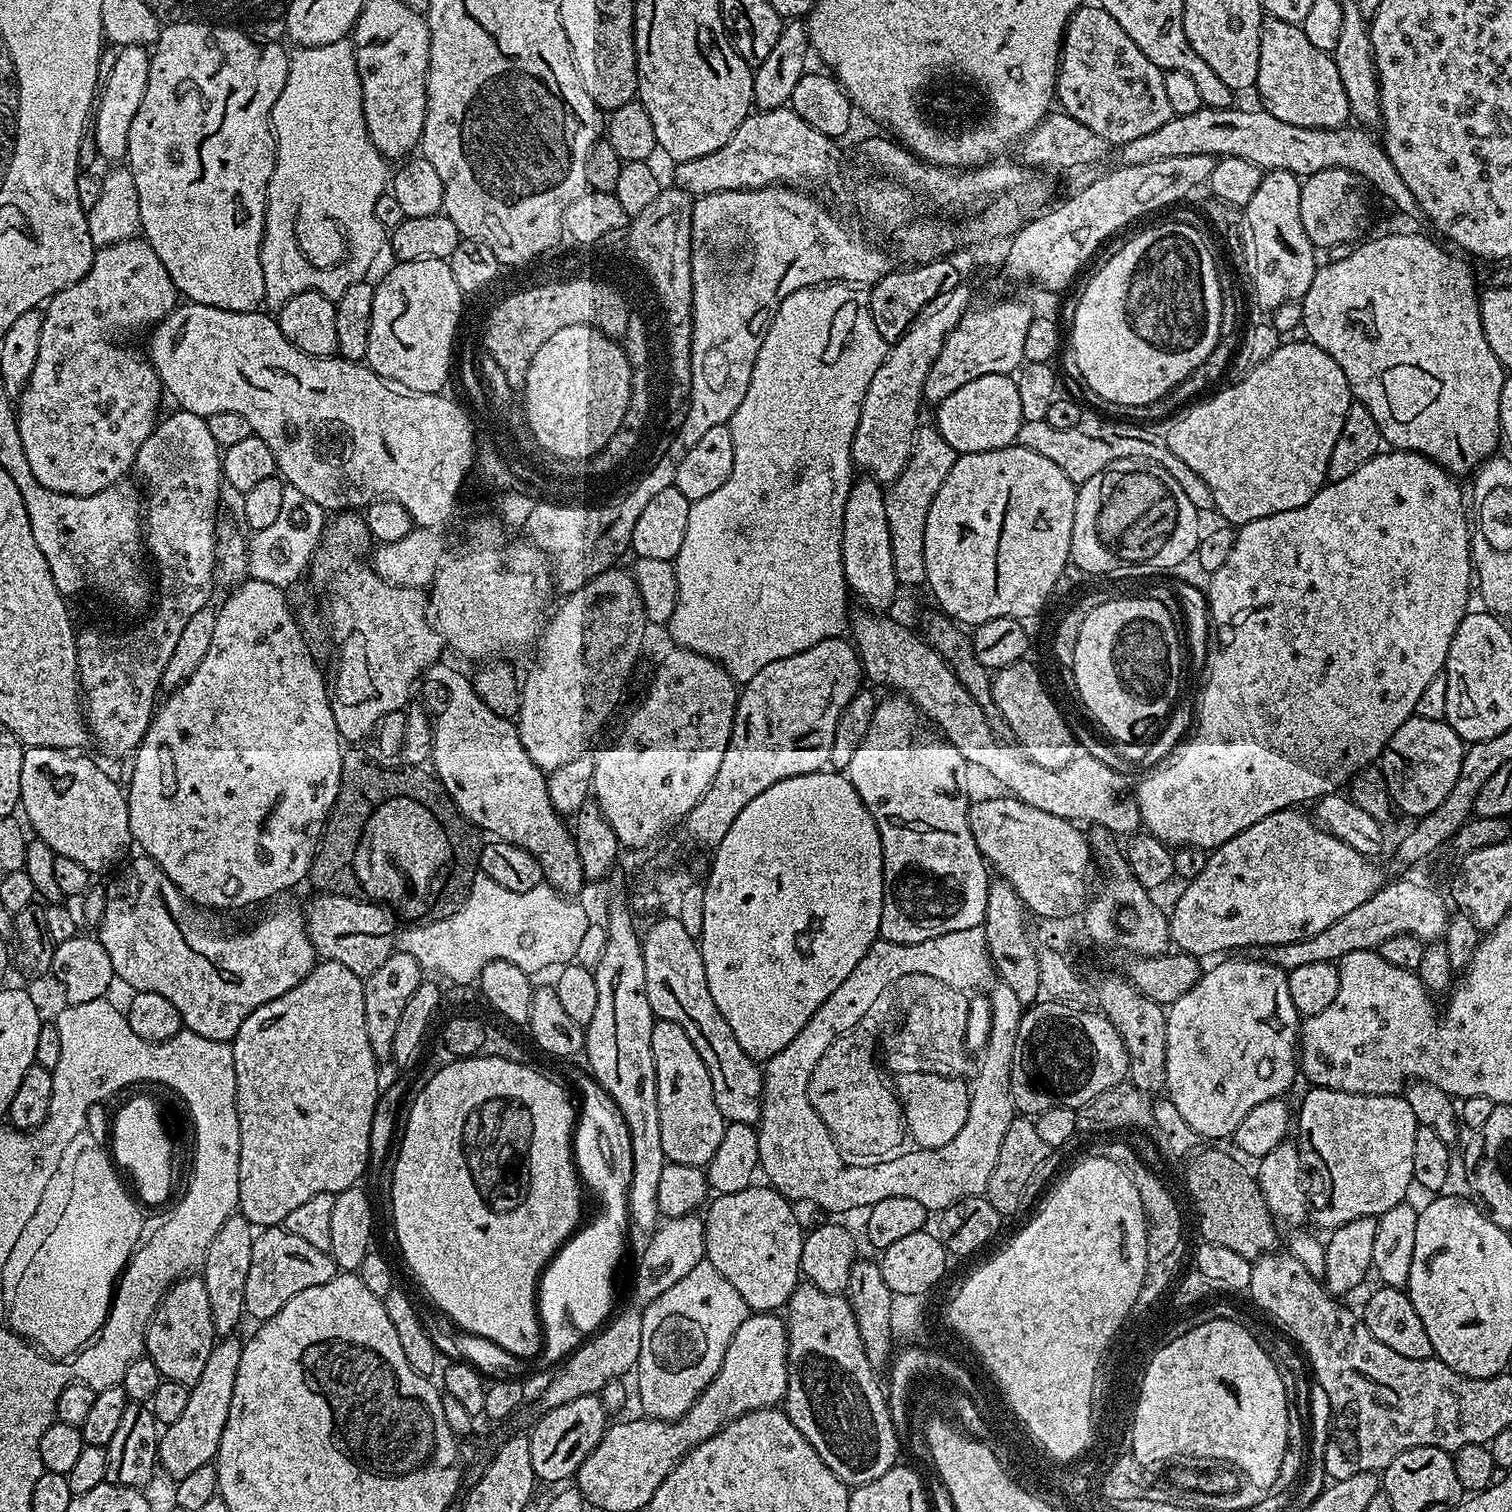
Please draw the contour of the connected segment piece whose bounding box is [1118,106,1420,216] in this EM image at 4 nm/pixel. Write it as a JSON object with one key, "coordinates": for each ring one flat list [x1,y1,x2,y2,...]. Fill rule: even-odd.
{"coordinates":[[1206,108,1194,110,1194,114,1185,116,1172,115,1158,130,1150,134,1142,134,1134,138,1134,142,1119,145,1119,163,1123,166,1142,166,1151,160,1162,158,1182,158,1202,154,1219,158,1233,156,1246,158,1246,162,1254,162,1262,170,1286,170,1293,172,1298,178,1314,175,1324,168,1341,168,1360,177,1369,189,1371,187,1380,196,1385,196,1394,207,1406,215,1417,215,1420,212,1418,202,1410,190,1406,190,1406,182,1398,174,1394,162,1386,154,1383,143,1371,137,1369,131,1359,126,1342,128,1306,128,1290,126,1290,122,1278,122,1274,114,1257,110,1247,112,1244,108]]}

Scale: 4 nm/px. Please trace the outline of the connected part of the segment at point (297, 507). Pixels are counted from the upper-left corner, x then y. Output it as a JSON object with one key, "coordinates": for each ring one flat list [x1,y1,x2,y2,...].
{"coordinates":[[288,488,286,496,288,501,282,506,274,526,266,526,266,530,252,532,246,543,248,576,258,582,270,582,270,586,288,590,303,572,305,575,306,569,311,565,312,553,320,543,320,534,326,523,326,510,318,506,318,502,306,498,302,490]]}

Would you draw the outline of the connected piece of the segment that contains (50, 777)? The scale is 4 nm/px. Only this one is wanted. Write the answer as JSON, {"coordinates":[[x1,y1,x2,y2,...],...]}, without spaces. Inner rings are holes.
{"coordinates":[[36,747,27,748,23,754,22,760,22,771,21,771,21,785,20,790,20,806,24,812,35,832,35,837,39,840,46,842,50,846,53,853,57,856,68,857,78,862,79,865,83,866,90,874,96,874,96,872,102,872,112,867,116,862,121,863,127,852,129,846,133,845,132,831,129,826,129,806,127,795,120,787,114,782,113,778,108,776,92,759,86,758,84,755,78,752,70,751,69,749,52,748,52,747]]}

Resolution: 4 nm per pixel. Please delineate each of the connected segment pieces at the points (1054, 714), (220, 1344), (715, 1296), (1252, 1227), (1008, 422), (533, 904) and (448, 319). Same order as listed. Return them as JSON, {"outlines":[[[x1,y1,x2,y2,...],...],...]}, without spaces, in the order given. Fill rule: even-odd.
{"outlines":[[[1028,658,1019,660,992,676,992,700,998,706,1000,720,1008,723,1015,737,1012,738,1024,755,1047,770,1058,770,1077,757,1078,745,1052,701,1051,691,1044,689,1044,680,1030,661]],[[229,1334,217,1339,215,1346,210,1350,210,1358,198,1377,198,1382,191,1385,186,1410,182,1413,178,1422,167,1425,158,1436,158,1464,161,1469,173,1481,186,1478,186,1474,198,1470,198,1466,206,1466,213,1463,216,1458,216,1451,222,1438,222,1430,226,1426,226,1418,230,1418,230,1398,234,1398,234,1378,238,1378,238,1362,242,1359,243,1343,235,1335]],[[707,1262,694,1266,680,1282,654,1298,642,1318,642,1350,634,1369,641,1413,654,1420,678,1420,689,1412,718,1374,730,1338,748,1315,742,1294]],[[1208,1146,1205,1152,1197,1151,1187,1161,1189,1164,1184,1172,1184,1180,1188,1183,1188,1196,1200,1215,1203,1243,1227,1246,1242,1254,1242,1258,1255,1262,1277,1247,1278,1224,1262,1198,1255,1175,1249,1169,1247,1172,1230,1153,1220,1148,1223,1147]],[[986,374,982,378,974,378,974,382,966,382,966,386,954,390,954,394,950,394,950,398,946,398,941,404,935,405,934,412,936,412,934,425,937,431,958,454,1007,448,1015,441,1018,430,1024,423,1022,405,1018,402,1018,386,1011,375]],[[480,874,471,881,464,903,456,912,401,927,396,948,413,956,425,973,437,972,453,985,468,986,495,960,514,962,529,974,575,961,576,951,587,936,588,912,576,898,556,891,547,882,525,892,506,890,494,878]],[[405,260,393,263,393,268,381,278,380,284,375,285,374,310,370,318,370,346,368,347,367,365,372,371,379,374,383,380,399,386,412,394,422,392,439,393,440,388,448,380,448,375,454,372,454,358,452,362,452,343,456,340,456,327,460,324,460,315,464,312,465,293,461,292,458,282,454,282,454,274,450,270,447,260]]]}

